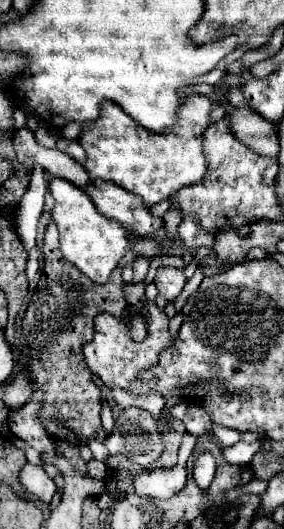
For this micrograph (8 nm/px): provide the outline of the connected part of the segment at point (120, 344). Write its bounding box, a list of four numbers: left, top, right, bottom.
[84,302,174,392]

